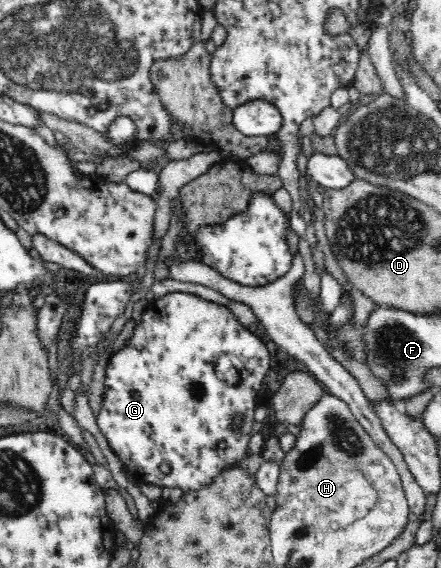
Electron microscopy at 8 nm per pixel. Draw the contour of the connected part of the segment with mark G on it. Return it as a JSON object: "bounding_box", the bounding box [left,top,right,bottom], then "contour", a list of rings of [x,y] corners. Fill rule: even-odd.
{"bounding_box":[96,292,270,494],"contour":[[[171,292],[162,298],[154,299],[145,306],[140,320],[135,321],[132,336],[124,346],[118,351],[111,353],[109,364],[106,370],[106,386],[104,388],[102,408],[96,414],[96,422],[102,434],[108,439],[108,445],[124,464],[127,474],[144,484],[152,484],[162,488],[180,488],[183,493],[188,494],[190,490],[201,490],[204,486],[210,486],[222,472],[236,467],[242,460],[250,458],[250,441],[252,440],[252,430],[256,424],[256,398],[259,397],[259,390],[262,389],[264,378],[270,370],[270,353],[266,347],[266,341],[248,330],[236,315],[228,309],[228,306],[208,301],[196,294],[189,292]],[[242,414],[245,424],[242,430],[230,430],[232,416]],[[162,462],[168,462],[171,466],[169,475],[162,475],[158,469]]]}

